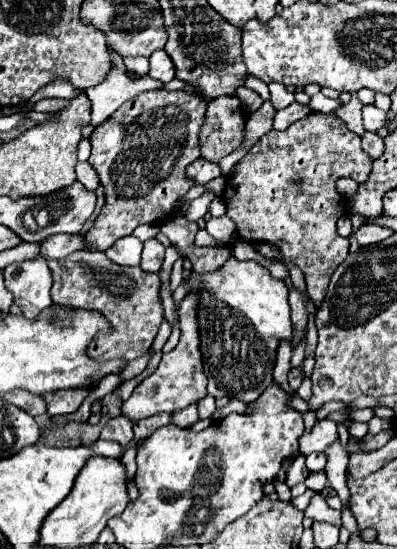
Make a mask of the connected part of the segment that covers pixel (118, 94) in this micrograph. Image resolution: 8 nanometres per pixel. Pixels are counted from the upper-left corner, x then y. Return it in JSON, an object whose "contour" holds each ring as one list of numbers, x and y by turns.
{"contour":[[111,53,113,57,113,71,109,73,109,77,99,83,97,87,89,87,87,89,79,89,79,93,87,95,87,99,91,101,93,105,93,119,91,123,93,125,101,125,115,109,119,109,127,99,147,91,147,89,157,89,161,83,145,77,145,79,139,79,139,81,131,81,123,75,123,59,115,53]]}

